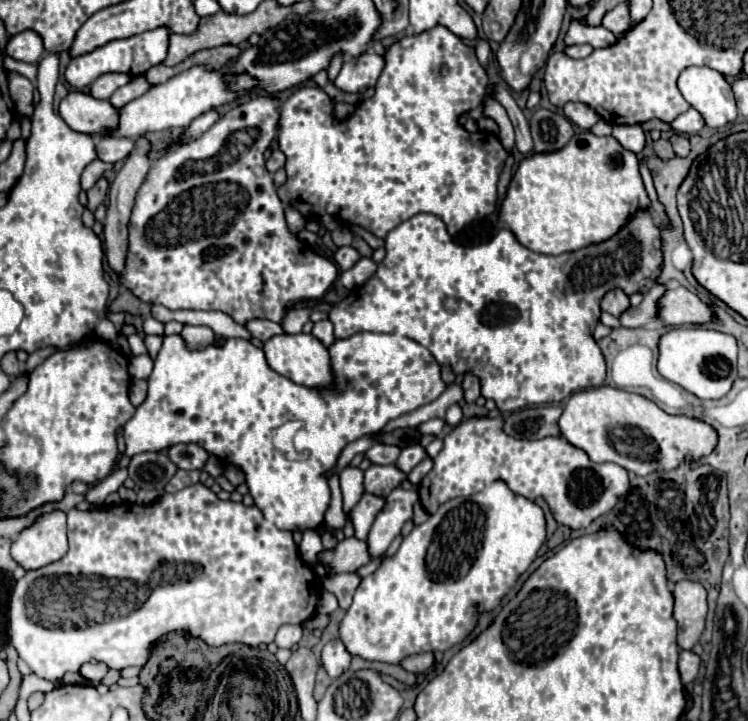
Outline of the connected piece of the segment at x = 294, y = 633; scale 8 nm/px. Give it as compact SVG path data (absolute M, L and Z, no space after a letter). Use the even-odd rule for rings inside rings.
M282 626L276 634L276 646L278 648L294 648L302 638L302 626Z

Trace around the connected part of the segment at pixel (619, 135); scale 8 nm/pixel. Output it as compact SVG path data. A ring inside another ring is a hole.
M640 124L636 125L614 125L614 130L612 130L612 136L622 144L626 146L628 150L640 154L642 148L644 148L644 130Z

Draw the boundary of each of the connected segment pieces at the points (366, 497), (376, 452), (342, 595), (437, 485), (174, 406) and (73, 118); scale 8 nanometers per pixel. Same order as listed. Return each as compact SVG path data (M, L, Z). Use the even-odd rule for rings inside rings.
M364 492L360 502L356 504L356 508L348 514L352 524L354 524L354 532L356 532L356 538L360 540L368 540L368 530L372 528L372 522L376 520L376 514L384 508L384 498L380 496L374 496L370 492Z
M374 444L372 448L368 448L364 454L372 464L396 464L398 456L400 456L400 448L398 446L388 446L388 444Z
M352 572L352 574L334 574L330 578L324 578L322 586L324 586L324 590L332 592L338 598L340 608L348 610L348 606L352 604L356 586L360 586L360 582L362 582L362 578L356 572Z
M470 418L466 422L460 422L454 426L454 430L444 438L444 448L434 458L434 468L424 476L420 484L420 502L422 506L434 514L444 502L458 498L458 496L470 496L484 488L484 484L494 480L506 480L508 486L526 498L542 496L556 518L558 524L564 524L568 528L586 528L592 520L606 514L616 506L616 502L628 494L630 478L628 472L622 466L616 464L596 464L584 454L584 450L572 446L570 442L564 442L560 438L544 438L544 440L516 440L512 436L506 436L502 432L502 418Z
M360 332L352 338L334 340L328 346L328 354L334 376L332 384L326 388L306 388L292 382L290 378L276 374L266 364L264 352L248 340L230 338L222 346L212 344L204 350L188 350L180 334L164 336L164 344L154 358L154 370L148 378L148 396L124 426L124 454L136 456L140 452L158 452L180 442L204 446L204 450L214 454L224 466L234 464L242 468L254 504L278 528L318 528L330 502L330 488L324 474L334 466L342 448L356 438L380 432L388 420L394 420L420 408L426 402L436 400L446 390L446 384L440 378L440 364L432 358L428 348L412 342L412 338L398 334ZM294 418L306 422L306 430L298 432L306 436L306 448L298 448L300 458L292 462L274 450L270 430Z
M72 90L60 102L60 116L72 130L90 136L102 136L104 128L116 128L118 124L118 114L108 100L96 100L78 90Z

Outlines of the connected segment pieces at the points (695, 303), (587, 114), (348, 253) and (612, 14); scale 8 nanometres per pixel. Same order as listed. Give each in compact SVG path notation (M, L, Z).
M672 286L660 300L660 322L670 326L682 326L682 324L708 324L714 320L712 306L704 304L694 292L690 292L684 286Z
M566 102L564 114L566 114L566 118L570 122L574 122L576 126L580 126L582 130L590 130L600 120L600 116L590 106L580 104L580 102Z
M342 246L334 254L334 260L340 266L340 270L348 270L358 258L360 258L360 252L356 248L352 248L352 246Z
M618 4L616 8L612 8L610 12L604 14L602 18L602 26L608 28L610 32L614 32L614 36L622 36L628 26L630 26L630 14L628 14L628 6L626 4Z

